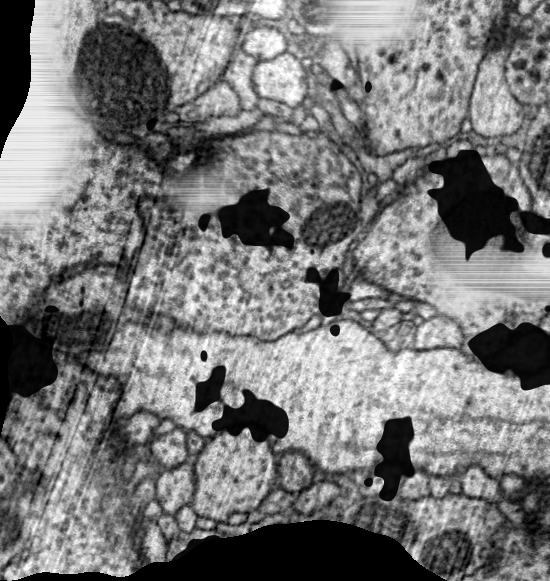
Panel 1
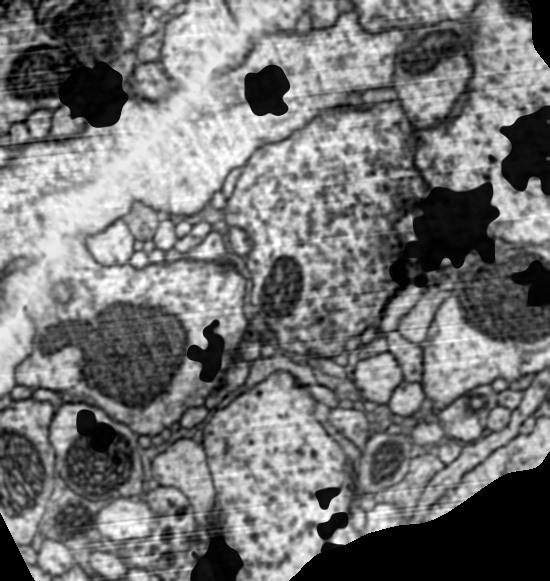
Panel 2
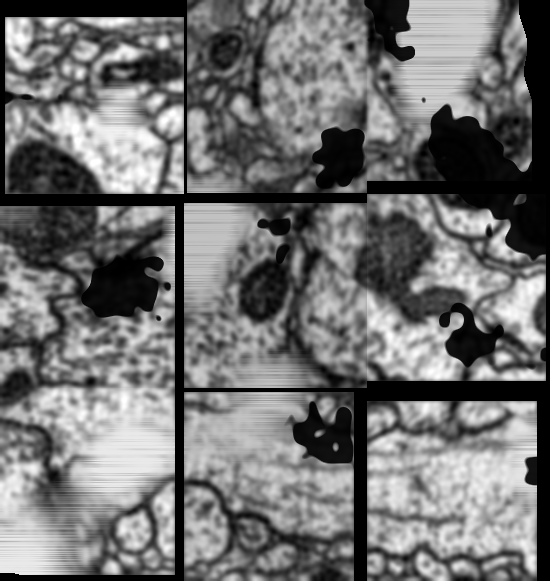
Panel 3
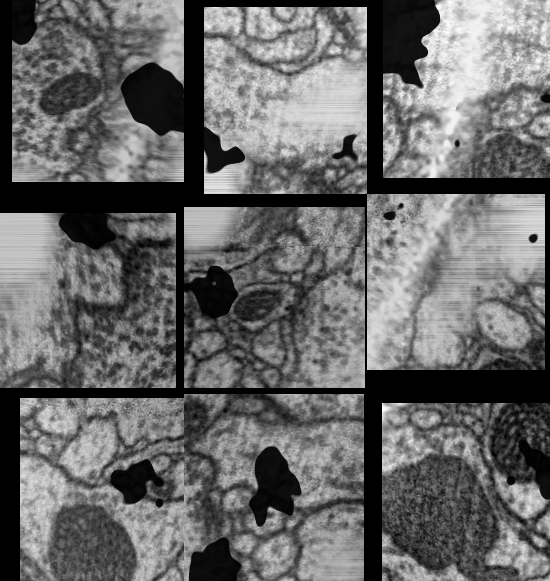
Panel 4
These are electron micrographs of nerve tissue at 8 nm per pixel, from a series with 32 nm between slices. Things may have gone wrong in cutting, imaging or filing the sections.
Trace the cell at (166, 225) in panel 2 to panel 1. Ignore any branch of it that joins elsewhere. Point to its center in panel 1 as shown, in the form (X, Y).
(390, 316)

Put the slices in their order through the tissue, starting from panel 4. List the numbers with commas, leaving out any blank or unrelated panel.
4, 2, 1, 3

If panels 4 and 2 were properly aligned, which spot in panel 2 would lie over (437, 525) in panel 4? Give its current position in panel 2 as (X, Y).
(127, 344)

